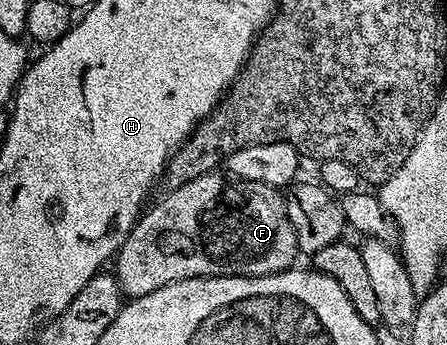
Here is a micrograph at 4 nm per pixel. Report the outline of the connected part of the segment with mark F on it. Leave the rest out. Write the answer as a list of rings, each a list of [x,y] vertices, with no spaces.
[[[215,172],[188,180],[188,184],[166,192],[139,217],[112,266],[127,299],[148,296],[164,284],[189,278],[221,274],[255,278],[278,274],[295,265],[294,257],[300,254],[298,234],[290,223],[286,198],[268,184],[239,182],[220,175]]]

